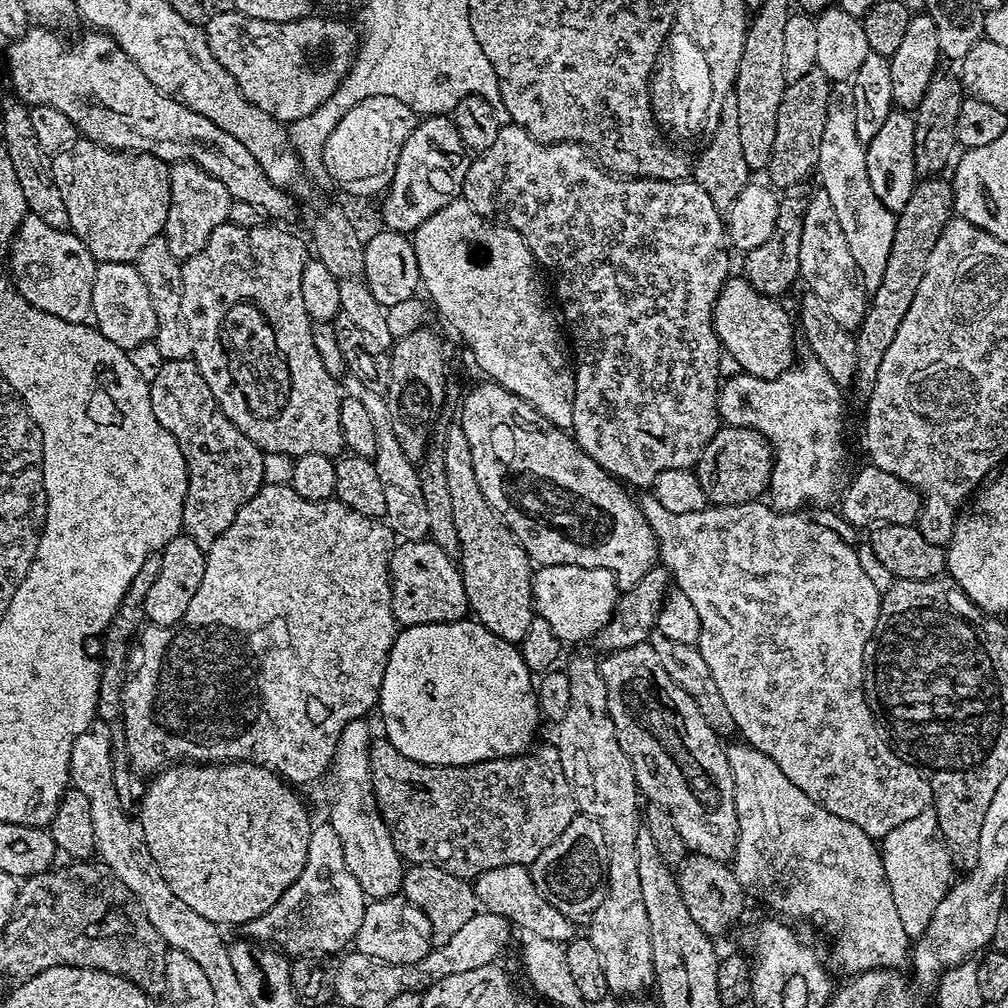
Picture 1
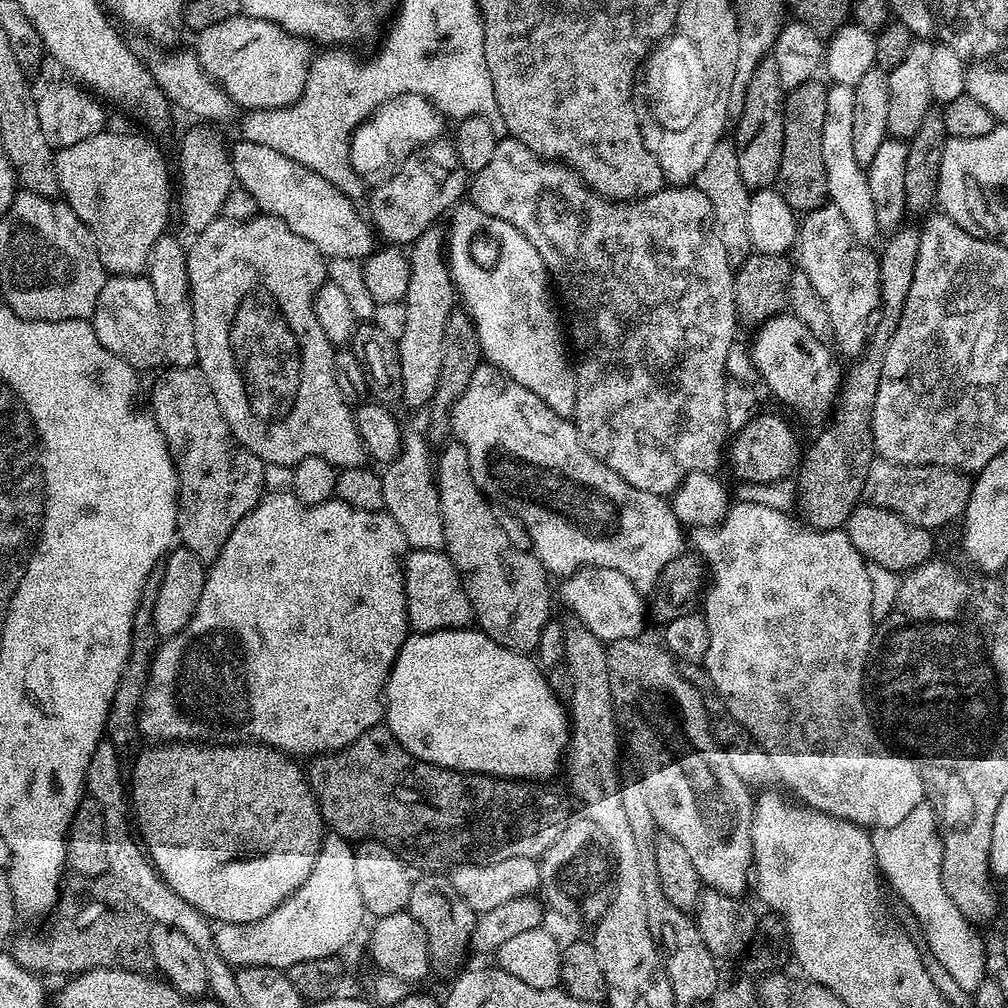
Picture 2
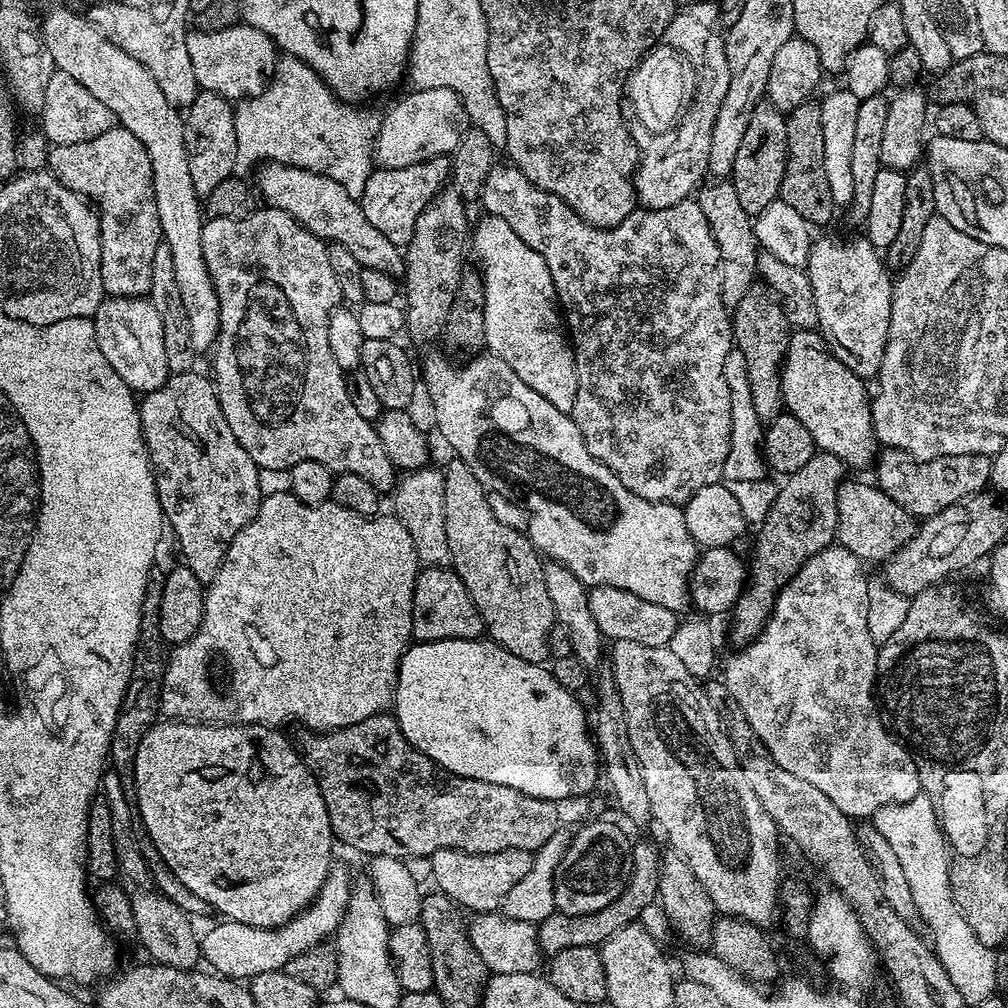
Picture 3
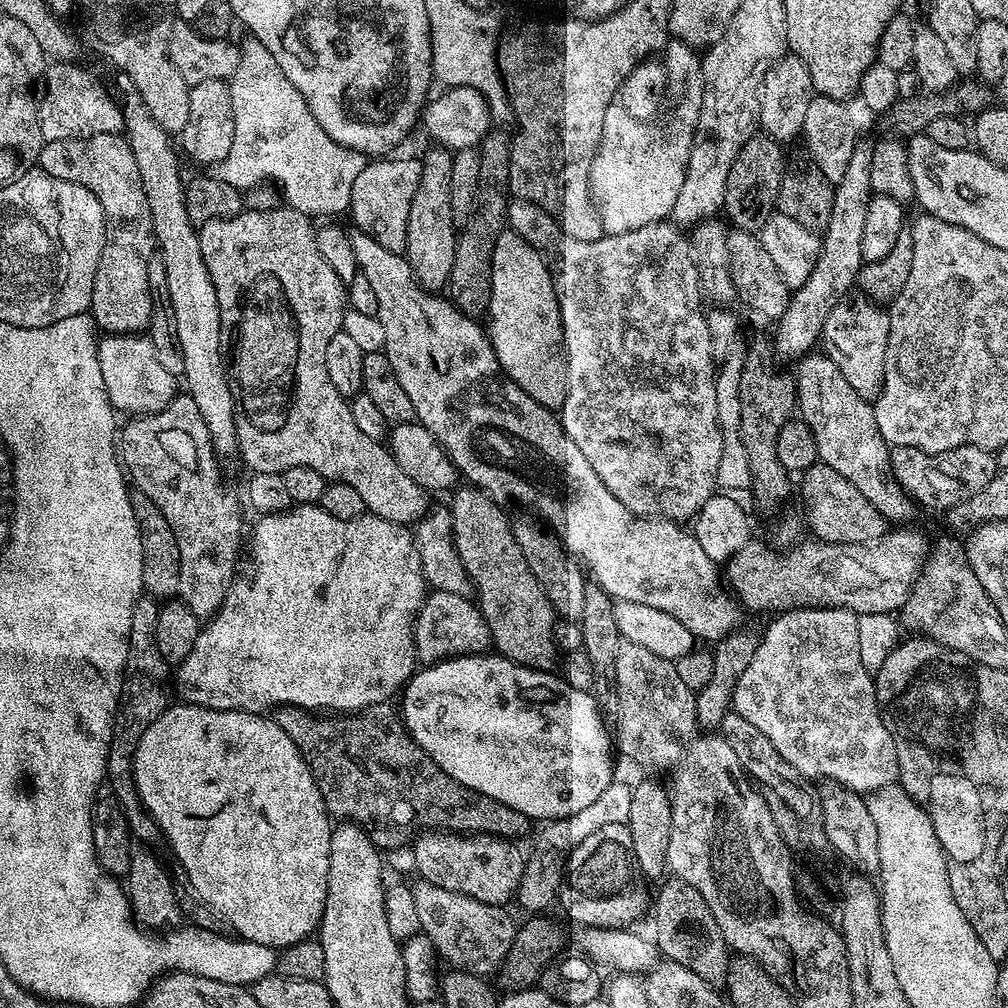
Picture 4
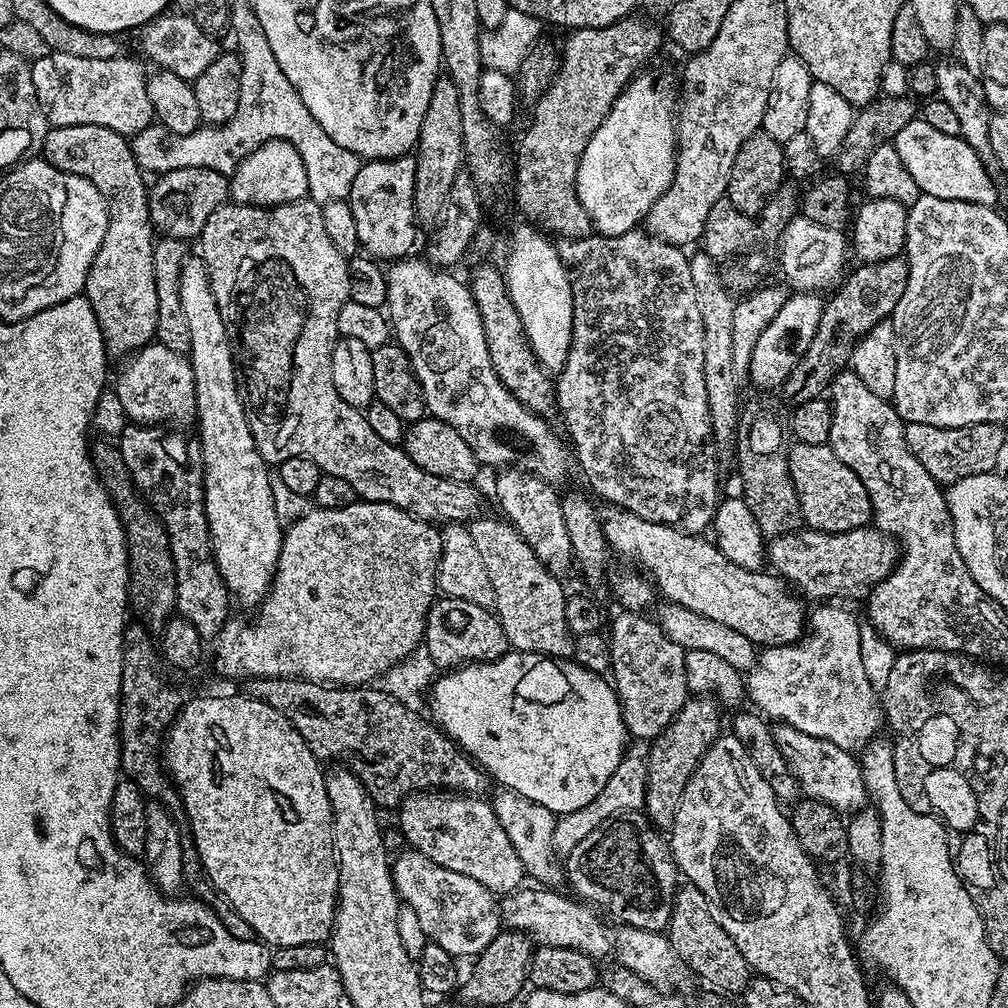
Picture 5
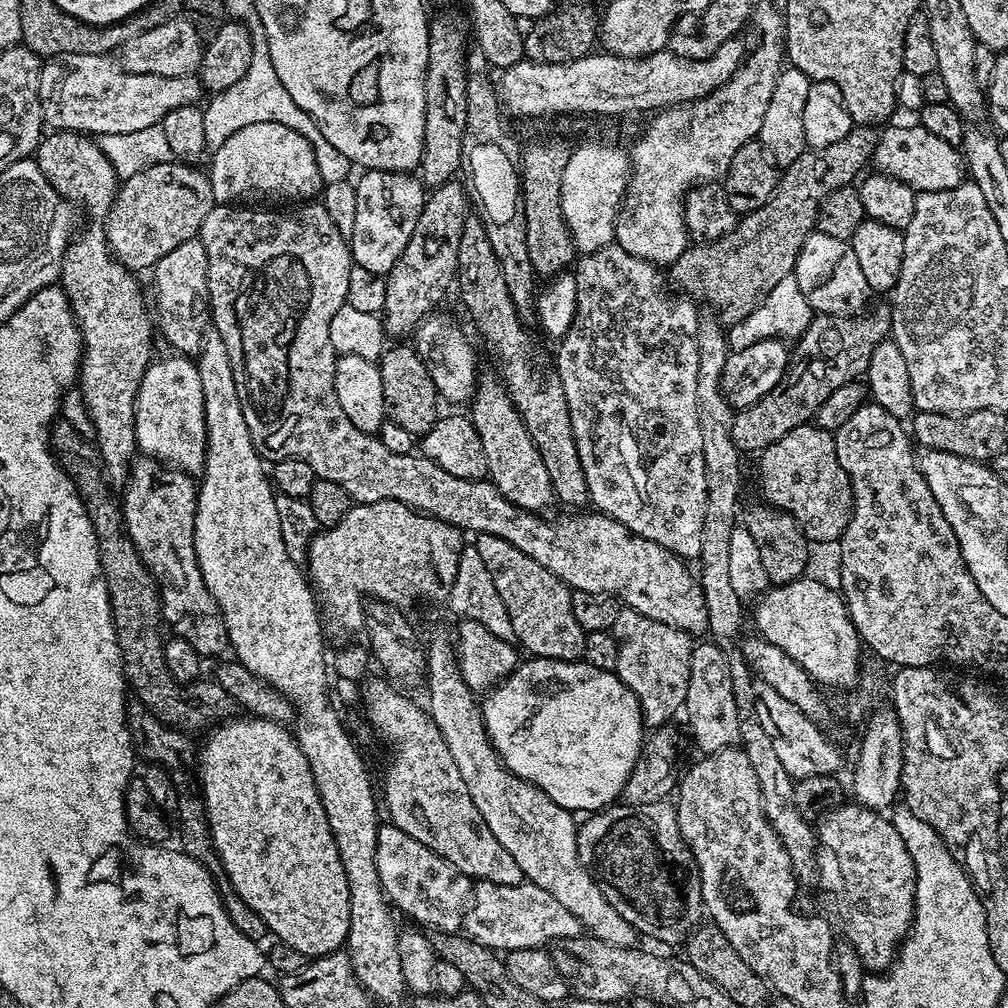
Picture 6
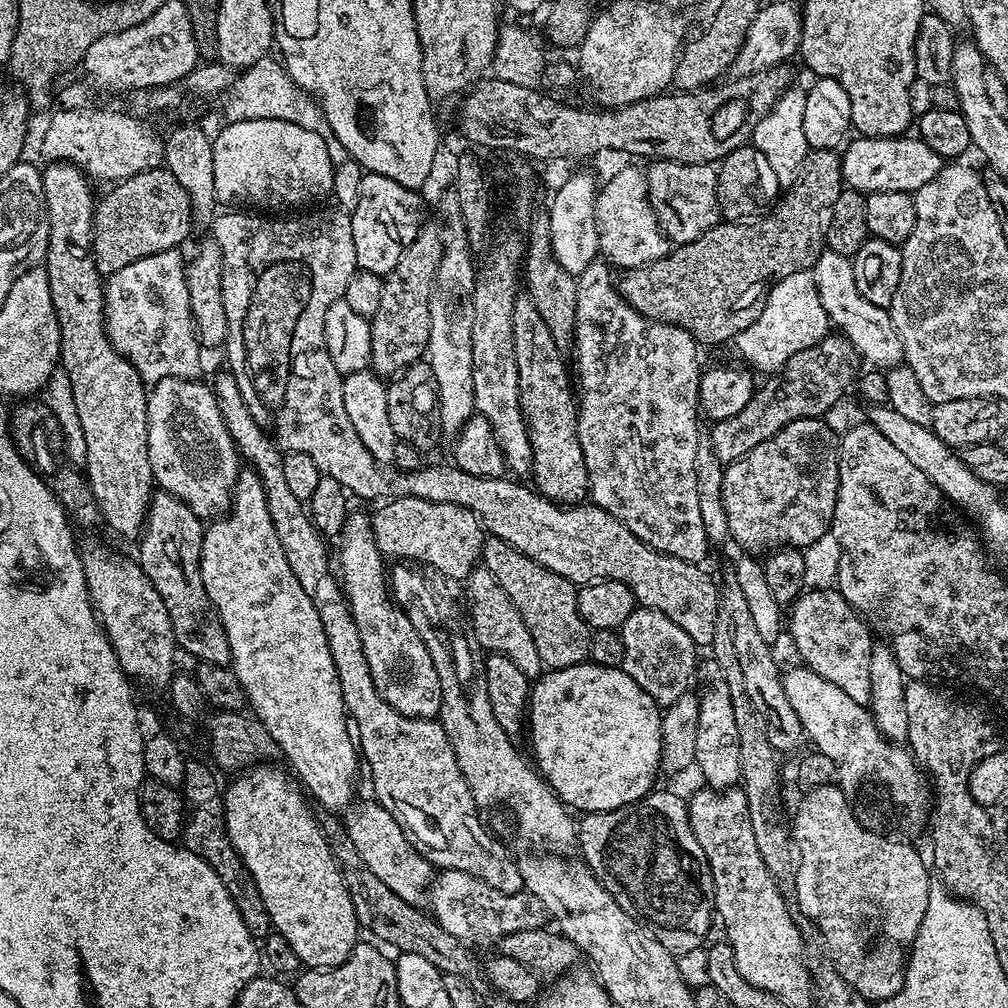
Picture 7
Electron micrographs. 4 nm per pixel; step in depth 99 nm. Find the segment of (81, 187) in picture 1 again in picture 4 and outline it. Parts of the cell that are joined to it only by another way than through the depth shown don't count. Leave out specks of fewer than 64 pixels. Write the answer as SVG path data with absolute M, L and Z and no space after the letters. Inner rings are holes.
M94 132L49 140L40 152L39 167L52 176L61 176L64 180L74 180L85 184L102 202L104 207L104 245L102 258L94 278L91 315L105 333L122 332L136 334L149 327L154 315L152 287L150 286L150 262L157 247L150 202L146 190L142 190L142 174L138 174L138 162L134 160L134 150L130 150L127 139L114 132Z

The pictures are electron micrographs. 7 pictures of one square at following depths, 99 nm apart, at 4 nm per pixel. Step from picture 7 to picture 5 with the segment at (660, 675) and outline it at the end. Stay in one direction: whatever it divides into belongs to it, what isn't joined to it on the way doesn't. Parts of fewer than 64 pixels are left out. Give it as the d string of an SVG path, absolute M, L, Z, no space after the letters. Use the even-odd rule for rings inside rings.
M627 610L619 614L620 620L613 622L610 631L610 676L620 697L620 709L629 737L636 739L637 736L640 740L651 742L690 698L684 661L686 649L678 646L678 642L670 642L655 619L647 620L647 615Z

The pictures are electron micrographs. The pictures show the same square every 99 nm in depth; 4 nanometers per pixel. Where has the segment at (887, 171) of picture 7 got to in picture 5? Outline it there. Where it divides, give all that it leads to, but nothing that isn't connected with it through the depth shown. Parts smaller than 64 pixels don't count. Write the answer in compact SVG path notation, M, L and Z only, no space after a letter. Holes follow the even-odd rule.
M917 118L906 122L906 126L898 130L894 143L898 158L902 158L902 166L910 170L910 178L918 182L923 195L989 206L997 203L997 181L985 170L978 154L974 154L972 147L960 135L941 134L930 126L930 122Z

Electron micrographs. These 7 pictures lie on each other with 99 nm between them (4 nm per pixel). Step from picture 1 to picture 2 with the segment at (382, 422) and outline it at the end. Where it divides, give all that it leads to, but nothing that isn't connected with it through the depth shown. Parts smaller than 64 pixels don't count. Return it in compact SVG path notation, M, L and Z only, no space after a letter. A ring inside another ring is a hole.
M405 431L400 437L400 453L383 469L380 481L384 495L384 511L389 512L402 530L405 545L412 550L441 551L444 547L442 514L434 475L434 460L428 457L430 444L423 435Z

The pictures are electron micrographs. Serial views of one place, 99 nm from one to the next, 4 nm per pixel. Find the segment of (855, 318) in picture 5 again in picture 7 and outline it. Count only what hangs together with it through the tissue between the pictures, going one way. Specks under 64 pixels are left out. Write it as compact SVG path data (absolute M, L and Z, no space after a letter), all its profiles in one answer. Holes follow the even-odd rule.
M829 334L819 341L814 347L807 347L806 350L799 351L790 358L789 362L781 368L780 374L776 379L774 386L768 384L753 393L752 398L743 410L738 410L738 414L734 414L734 418L726 418L725 420L717 420L711 425L712 437L710 443L716 457L719 458L721 464L727 466L733 464L735 460L741 460L746 454L750 454L750 450L761 445L762 442L768 441L778 432L784 429L790 422L800 420L802 417L814 417L816 419L825 417L845 394L846 390L853 387L858 376L856 366L859 366L860 359L856 352L856 348L848 339L839 334Z

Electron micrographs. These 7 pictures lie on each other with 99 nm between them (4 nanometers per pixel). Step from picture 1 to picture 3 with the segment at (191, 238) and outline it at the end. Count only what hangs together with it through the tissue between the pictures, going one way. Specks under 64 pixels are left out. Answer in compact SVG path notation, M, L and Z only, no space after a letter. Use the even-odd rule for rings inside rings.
M199 91L194 98L194 102L189 104L184 117L184 141L186 142L186 154L190 164L190 179L194 181L196 195L206 198L218 182L222 182L228 176L237 171L236 163L236 113L233 101L227 100L224 96L219 96L213 92Z

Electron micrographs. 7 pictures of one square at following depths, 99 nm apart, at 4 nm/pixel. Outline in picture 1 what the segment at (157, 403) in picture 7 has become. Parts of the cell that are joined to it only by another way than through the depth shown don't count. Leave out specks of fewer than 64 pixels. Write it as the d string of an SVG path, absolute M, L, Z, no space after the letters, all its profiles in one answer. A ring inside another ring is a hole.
M122 262L97 263L94 274L94 298L92 299L91 319L94 326L114 346L125 350L140 348L144 343L155 341L156 315L154 302L150 302L150 294L146 290L146 282L142 282L142 274L138 274L135 263Z

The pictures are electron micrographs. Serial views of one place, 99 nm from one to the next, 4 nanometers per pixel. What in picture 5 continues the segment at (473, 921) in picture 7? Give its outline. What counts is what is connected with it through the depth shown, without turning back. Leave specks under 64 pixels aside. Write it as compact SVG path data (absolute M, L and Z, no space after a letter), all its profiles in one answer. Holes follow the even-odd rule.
M548 886L528 887L521 887L499 901L498 907L503 923L509 929L523 932L537 945L573 948L593 958L601 958L600 956L613 951L613 933L610 928L608 932L607 926L595 916L597 913L591 907L580 903L571 895L563 896L560 890L553 890Z

